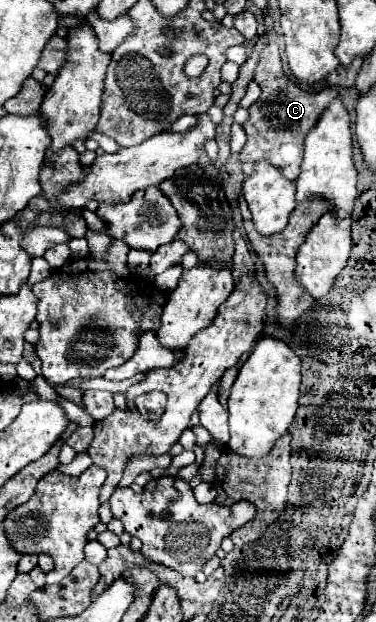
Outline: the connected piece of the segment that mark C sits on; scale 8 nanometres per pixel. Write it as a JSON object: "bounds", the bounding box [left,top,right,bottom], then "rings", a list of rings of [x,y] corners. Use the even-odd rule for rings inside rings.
{"bounds":[239,32,337,180],"rings":[[[275,32],[267,34],[267,44],[261,52],[259,64],[255,68],[253,80],[261,86],[261,96],[249,108],[249,118],[243,122],[243,130],[247,132],[247,144],[239,154],[241,162],[255,162],[255,160],[269,160],[277,166],[283,176],[295,180],[299,176],[299,166],[303,160],[303,140],[307,132],[315,126],[327,104],[337,96],[337,88],[323,88],[319,92],[309,92],[297,86],[283,70],[279,58],[279,44]],[[273,120],[277,126],[273,126]]]}

